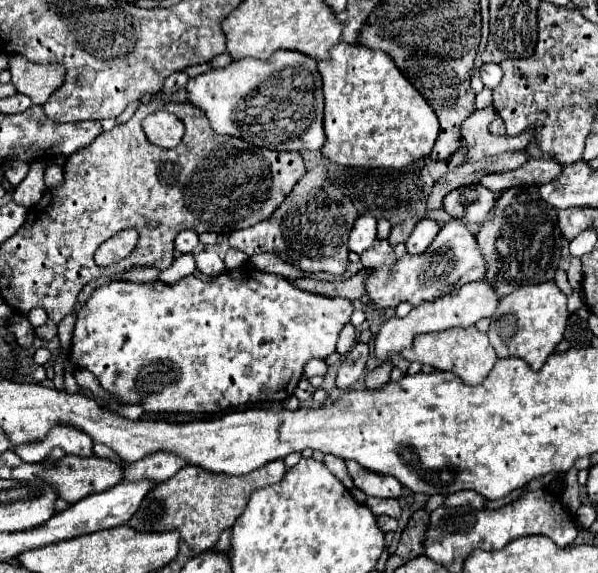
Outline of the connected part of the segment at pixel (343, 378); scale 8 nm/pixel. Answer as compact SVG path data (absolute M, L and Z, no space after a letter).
M357 342L341 360L339 372L337 372L337 380L335 386L339 390L347 390L351 384L355 384L359 380L359 376L363 374L365 362L369 358L369 346L363 342Z

